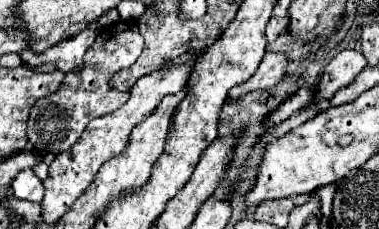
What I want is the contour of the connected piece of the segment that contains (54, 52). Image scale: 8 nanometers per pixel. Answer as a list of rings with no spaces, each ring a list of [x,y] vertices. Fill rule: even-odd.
[[[92,23],[82,33],[62,41],[60,45],[55,45],[42,53],[22,51],[19,56],[24,62],[34,66],[37,63],[52,62],[62,73],[74,73],[82,69],[84,53],[94,43],[96,33],[98,33],[98,23]]]

